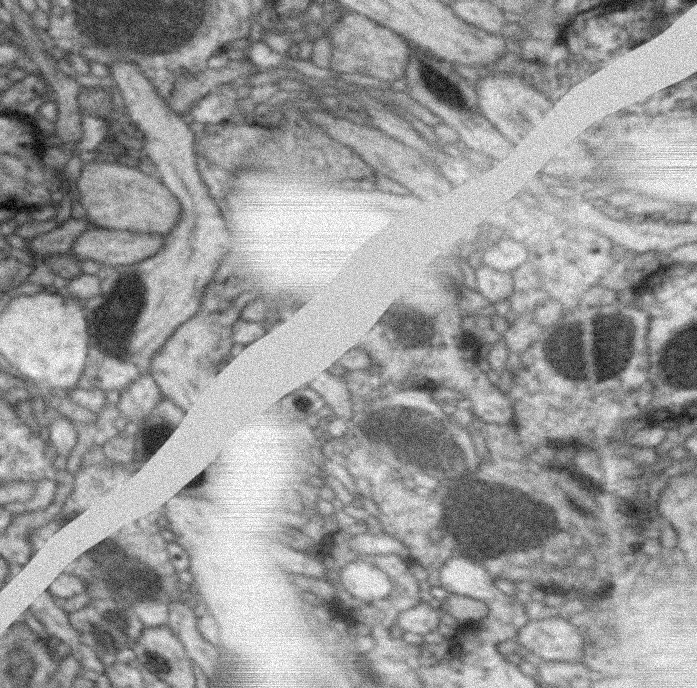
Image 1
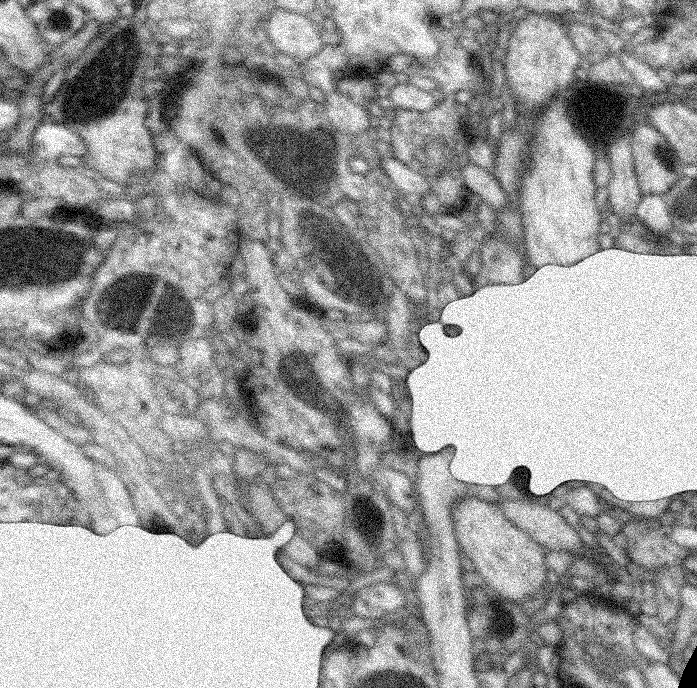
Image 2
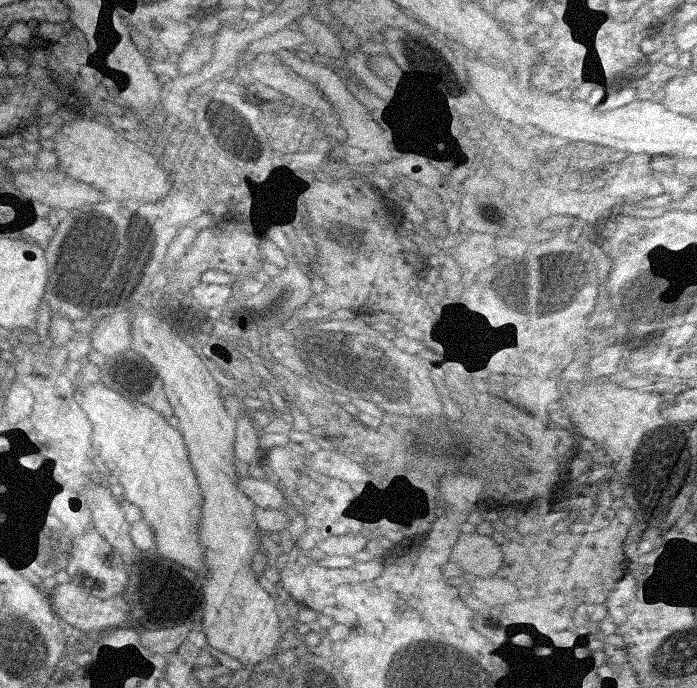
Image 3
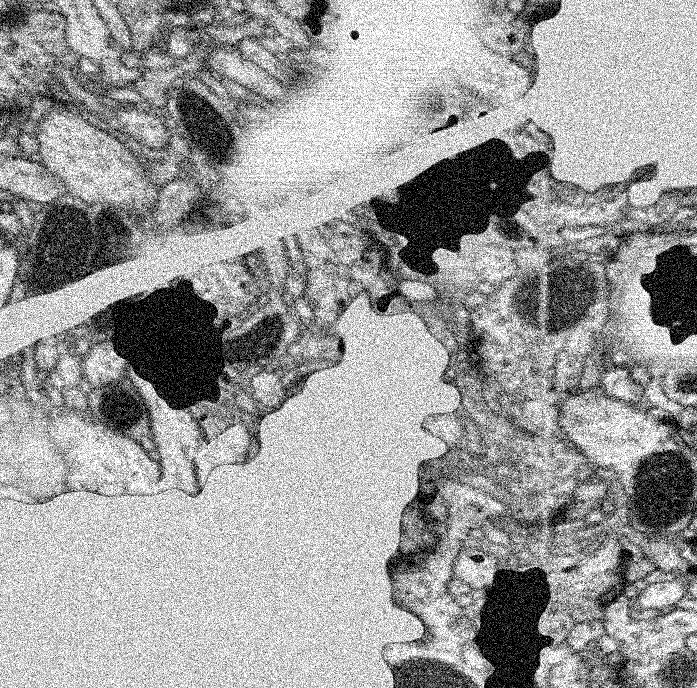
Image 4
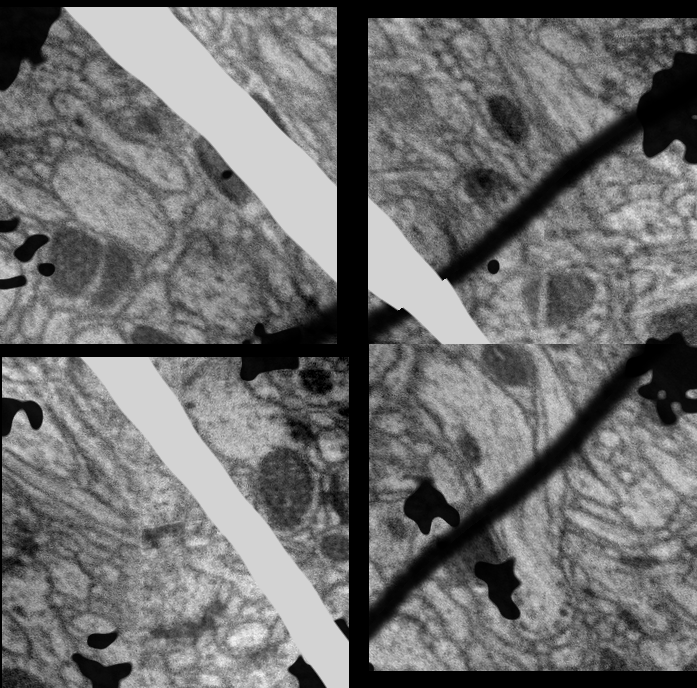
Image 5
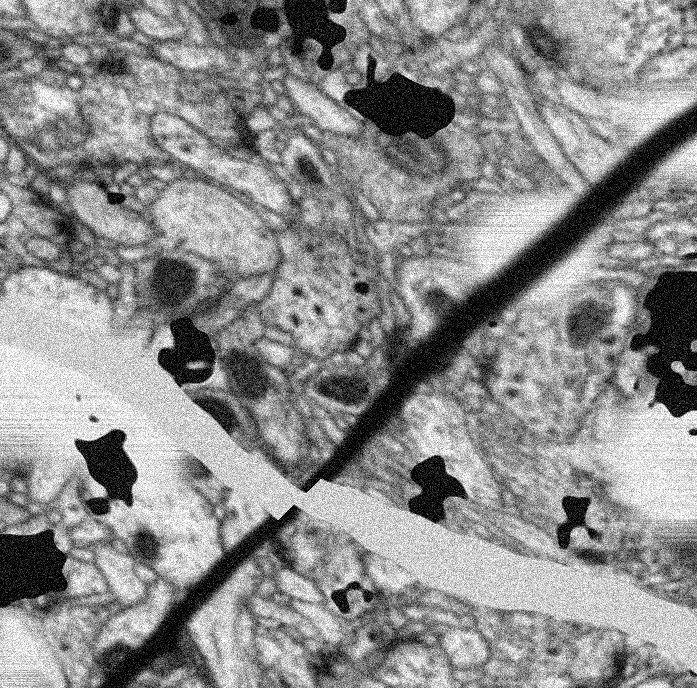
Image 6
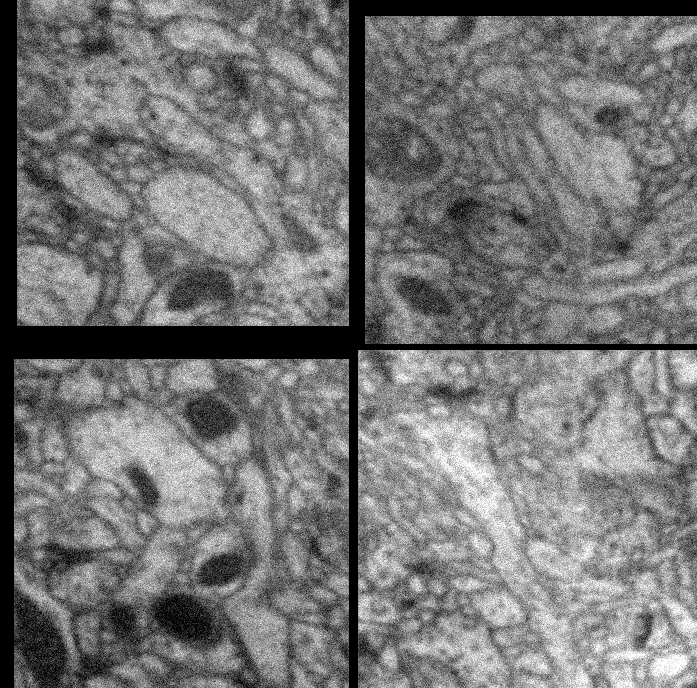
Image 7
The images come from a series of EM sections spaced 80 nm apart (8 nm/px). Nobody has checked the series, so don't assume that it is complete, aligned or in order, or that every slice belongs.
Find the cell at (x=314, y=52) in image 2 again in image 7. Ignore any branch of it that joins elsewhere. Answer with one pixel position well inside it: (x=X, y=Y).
(x=498, y=608)

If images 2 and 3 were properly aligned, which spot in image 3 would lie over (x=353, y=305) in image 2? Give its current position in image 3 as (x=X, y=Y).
(x=324, y=328)

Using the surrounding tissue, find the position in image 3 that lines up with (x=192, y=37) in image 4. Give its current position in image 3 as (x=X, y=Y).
(x=214, y=41)

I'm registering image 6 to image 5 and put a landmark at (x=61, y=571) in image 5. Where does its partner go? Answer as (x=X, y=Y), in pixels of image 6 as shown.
(x=456, y=648)

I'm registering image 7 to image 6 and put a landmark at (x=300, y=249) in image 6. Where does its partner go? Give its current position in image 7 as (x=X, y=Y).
(x=277, y=227)

